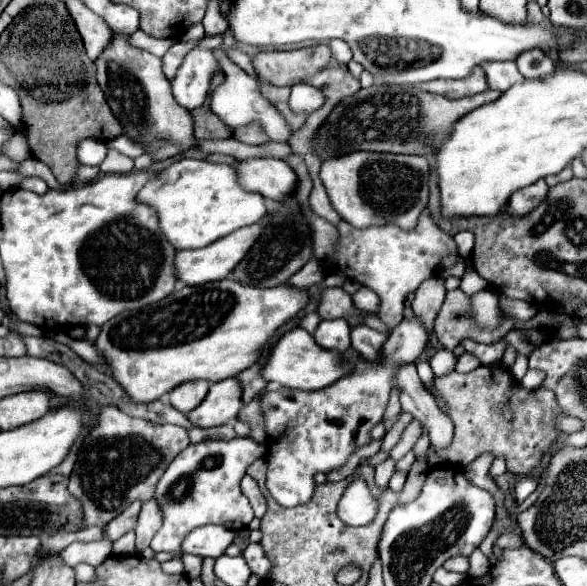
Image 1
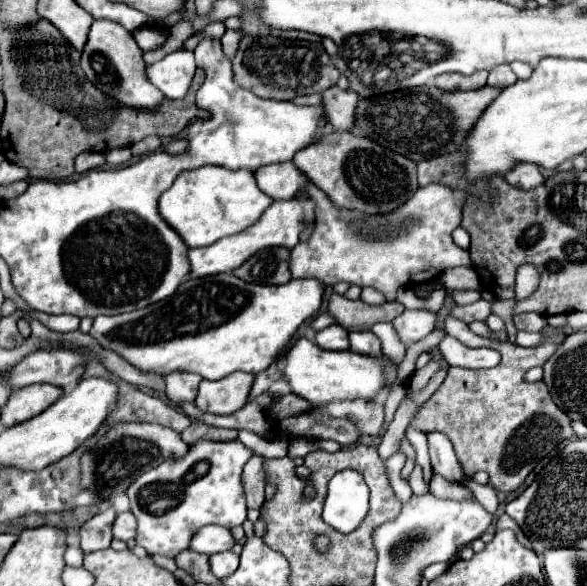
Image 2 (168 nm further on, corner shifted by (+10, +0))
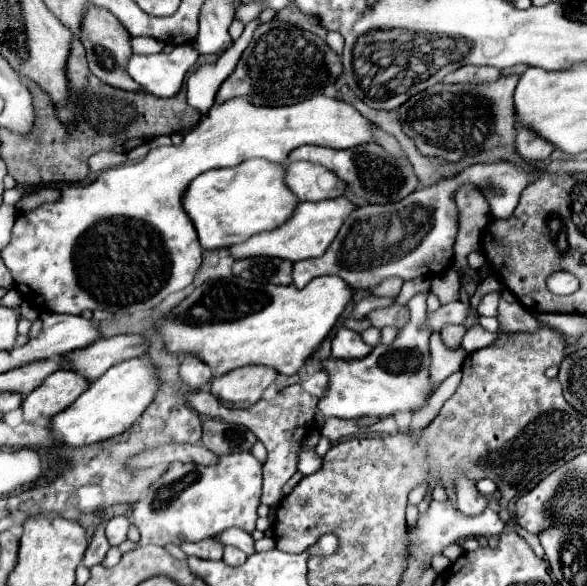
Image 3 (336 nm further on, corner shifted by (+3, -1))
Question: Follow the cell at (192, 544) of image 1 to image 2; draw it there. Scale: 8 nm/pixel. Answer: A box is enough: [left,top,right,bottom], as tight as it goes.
[190,525,234,555]

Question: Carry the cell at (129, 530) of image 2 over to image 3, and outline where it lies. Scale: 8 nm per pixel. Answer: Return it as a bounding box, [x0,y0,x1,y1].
[105,516,129,546]

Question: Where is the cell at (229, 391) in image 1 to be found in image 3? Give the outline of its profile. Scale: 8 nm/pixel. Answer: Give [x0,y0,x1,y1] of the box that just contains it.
[211,366,279,406]

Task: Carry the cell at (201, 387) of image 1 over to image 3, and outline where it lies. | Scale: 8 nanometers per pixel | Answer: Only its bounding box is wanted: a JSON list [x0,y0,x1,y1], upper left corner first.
[179,354,211,388]

